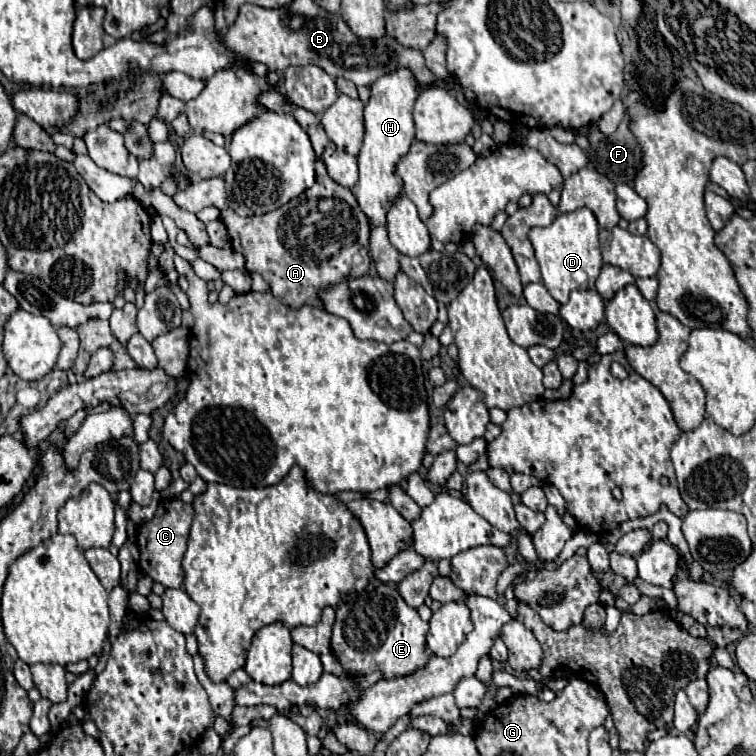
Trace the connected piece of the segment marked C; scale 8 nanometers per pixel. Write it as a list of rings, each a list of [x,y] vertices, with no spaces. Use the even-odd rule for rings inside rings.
[[[180,498],[164,500],[158,504],[156,514],[152,520],[144,522],[138,528],[138,550],[140,550],[140,564],[148,564],[148,574],[154,582],[164,584],[166,588],[180,588],[184,582],[182,572],[182,556],[186,552],[186,542],[190,534],[190,524],[194,520],[192,504],[182,502]]]

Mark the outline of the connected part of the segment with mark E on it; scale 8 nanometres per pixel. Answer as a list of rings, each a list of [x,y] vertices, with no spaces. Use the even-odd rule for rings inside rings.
[[[380,584],[380,588],[368,590],[352,602],[338,604],[332,650],[346,672],[370,674],[380,670],[386,678],[398,678],[422,668],[430,660],[432,652],[426,646],[426,634],[428,622],[402,600],[394,586]]]

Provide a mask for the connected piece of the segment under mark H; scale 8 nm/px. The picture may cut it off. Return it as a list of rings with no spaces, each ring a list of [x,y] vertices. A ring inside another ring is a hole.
[[[400,68],[388,76],[382,76],[370,86],[372,96],[364,108],[366,134],[358,154],[360,180],[356,182],[352,192],[372,226],[378,224],[384,226],[386,208],[390,208],[390,204],[394,204],[394,200],[402,196],[402,180],[396,176],[396,164],[410,150],[410,144],[414,142],[412,108],[418,98],[416,86],[418,84],[408,68]]]

